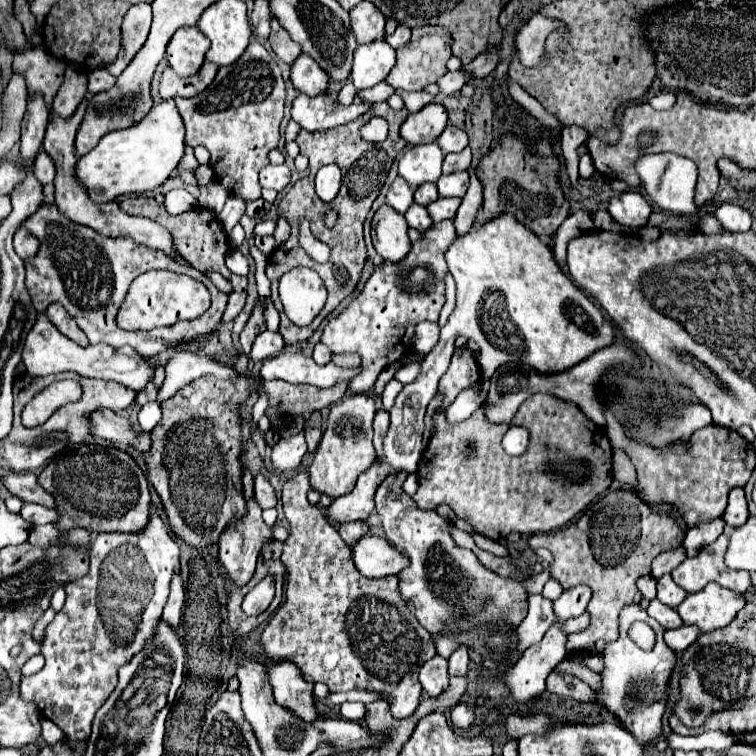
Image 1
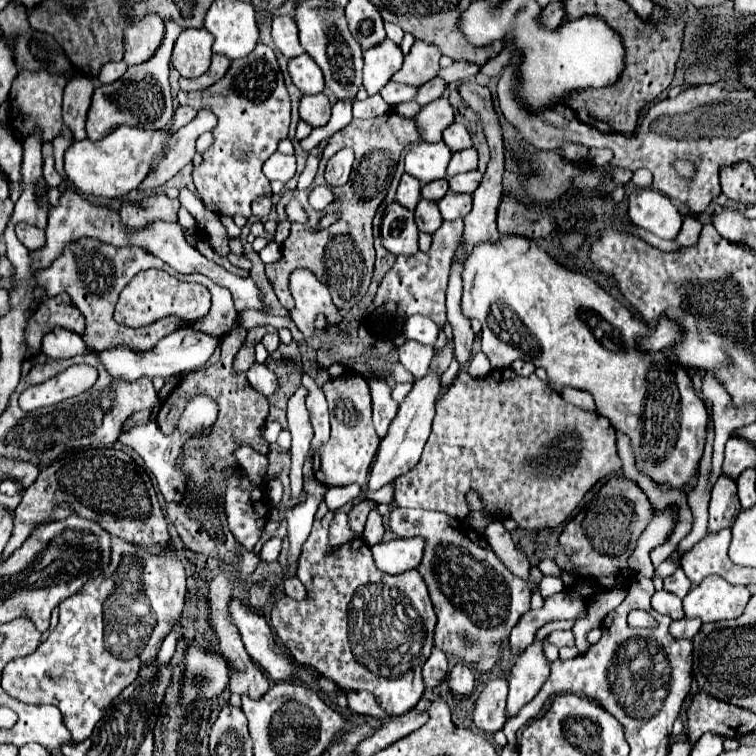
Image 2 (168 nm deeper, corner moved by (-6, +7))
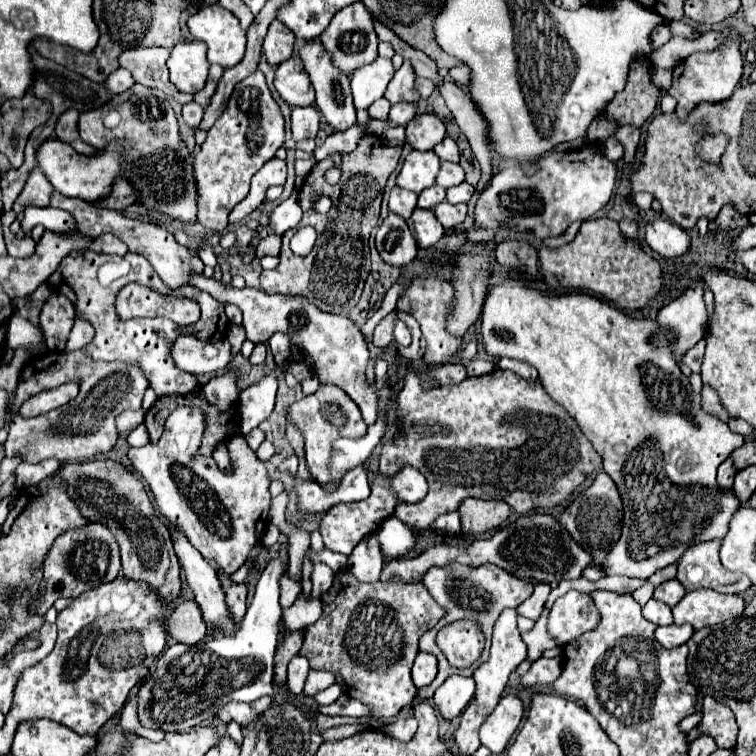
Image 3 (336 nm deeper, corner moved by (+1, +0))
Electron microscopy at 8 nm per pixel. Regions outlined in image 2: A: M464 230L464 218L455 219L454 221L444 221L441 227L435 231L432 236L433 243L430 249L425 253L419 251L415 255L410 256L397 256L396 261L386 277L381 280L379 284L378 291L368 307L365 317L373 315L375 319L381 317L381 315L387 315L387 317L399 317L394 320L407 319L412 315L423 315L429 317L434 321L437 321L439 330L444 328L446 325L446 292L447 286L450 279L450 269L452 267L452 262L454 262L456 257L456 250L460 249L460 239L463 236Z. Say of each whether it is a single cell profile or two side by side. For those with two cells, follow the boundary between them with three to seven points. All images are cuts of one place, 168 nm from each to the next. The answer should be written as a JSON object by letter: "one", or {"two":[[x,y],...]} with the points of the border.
{"A":"one"}

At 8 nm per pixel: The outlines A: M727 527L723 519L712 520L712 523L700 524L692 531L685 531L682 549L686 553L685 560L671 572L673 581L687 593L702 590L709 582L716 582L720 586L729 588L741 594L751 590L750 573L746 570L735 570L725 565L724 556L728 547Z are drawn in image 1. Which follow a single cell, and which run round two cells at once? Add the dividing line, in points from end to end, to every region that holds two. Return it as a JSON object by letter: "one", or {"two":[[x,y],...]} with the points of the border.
{"A":{"two":[[725,532],[722,532],[713,541],[705,545],[694,556],[686,557]]}}

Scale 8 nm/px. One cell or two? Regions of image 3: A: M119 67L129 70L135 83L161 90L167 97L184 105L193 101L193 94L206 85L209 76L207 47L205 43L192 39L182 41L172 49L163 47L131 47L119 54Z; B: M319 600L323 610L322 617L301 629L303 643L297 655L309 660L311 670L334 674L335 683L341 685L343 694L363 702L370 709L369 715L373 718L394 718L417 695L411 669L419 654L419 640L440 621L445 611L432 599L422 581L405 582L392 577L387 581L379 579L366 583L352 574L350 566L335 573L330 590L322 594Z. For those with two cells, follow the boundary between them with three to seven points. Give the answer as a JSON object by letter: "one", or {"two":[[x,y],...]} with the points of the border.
{"A":{"two":[[171,49],[166,58],[168,77],[182,92],[192,95]]},"B":"one"}

